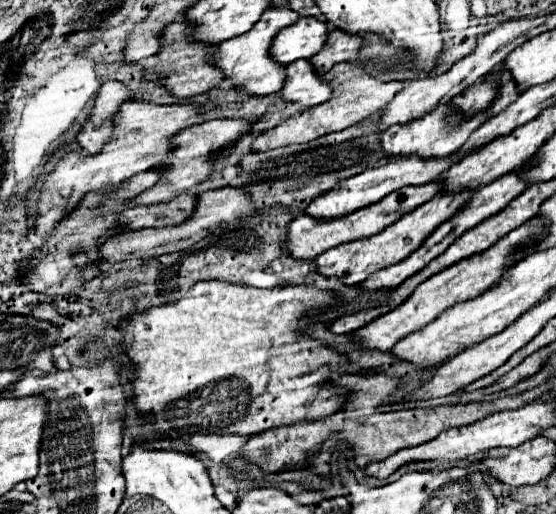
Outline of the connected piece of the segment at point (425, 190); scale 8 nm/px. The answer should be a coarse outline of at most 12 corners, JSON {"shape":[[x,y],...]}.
{"shape":[[443,183],[401,187],[343,217],[295,217],[285,251],[315,259],[373,237],[441,193]]}

